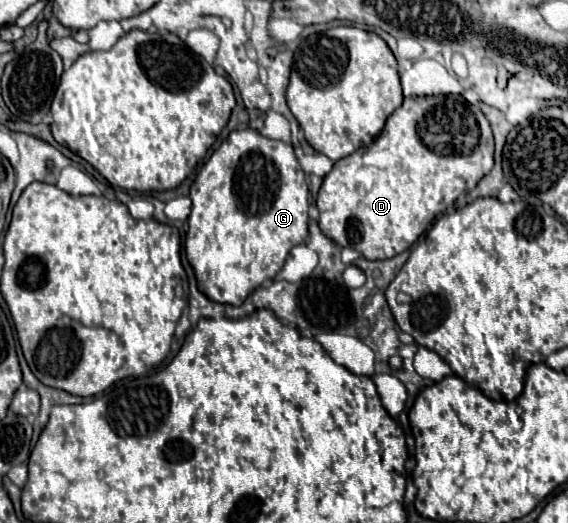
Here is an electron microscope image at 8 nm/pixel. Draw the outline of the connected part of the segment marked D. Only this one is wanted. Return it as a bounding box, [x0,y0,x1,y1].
[316,95,494,261]

